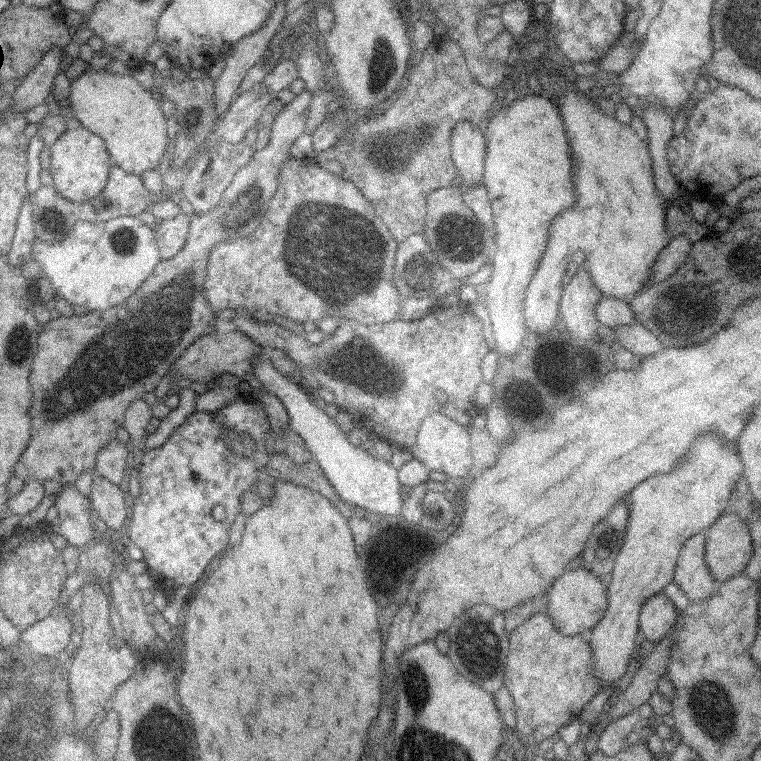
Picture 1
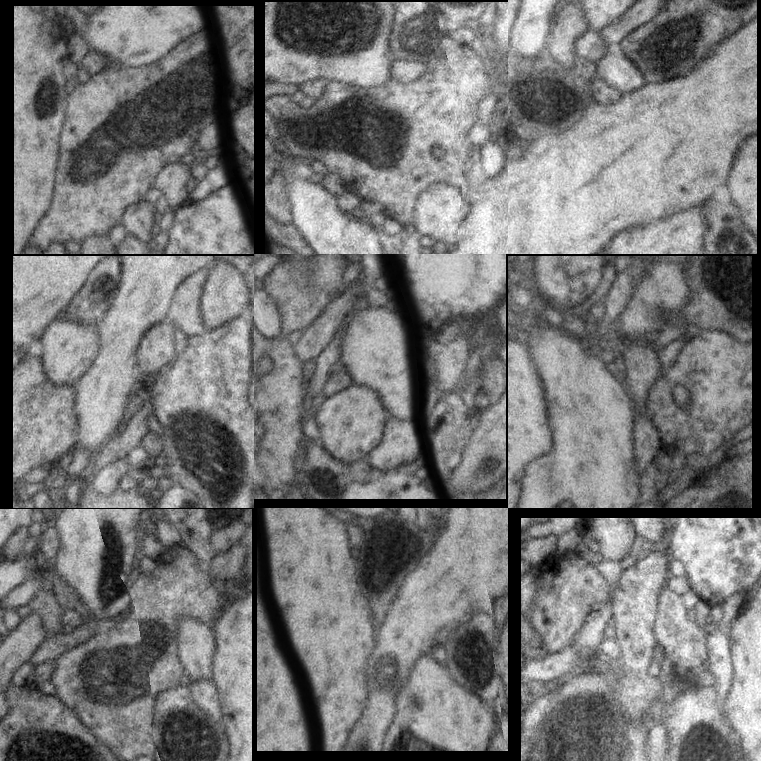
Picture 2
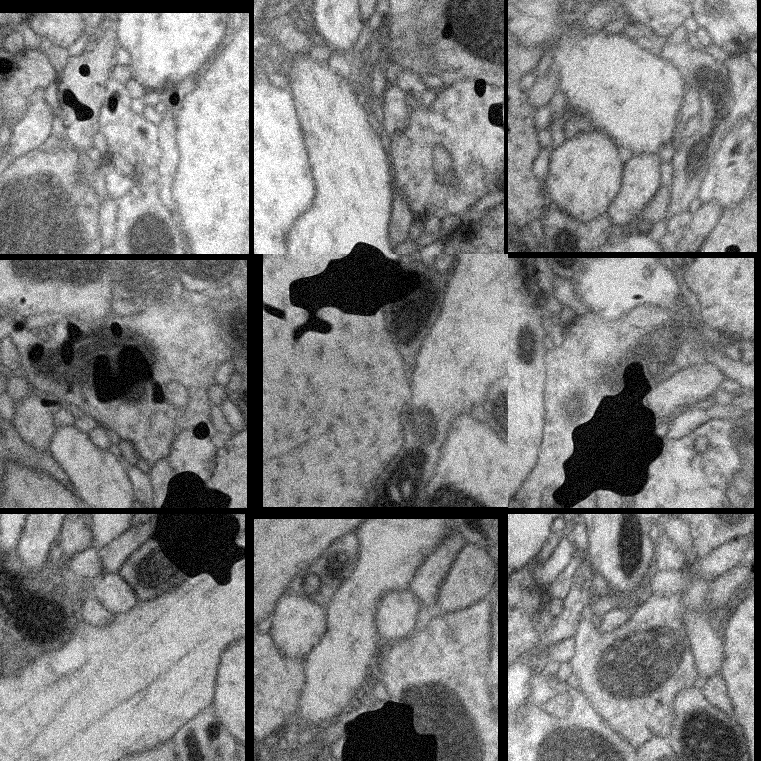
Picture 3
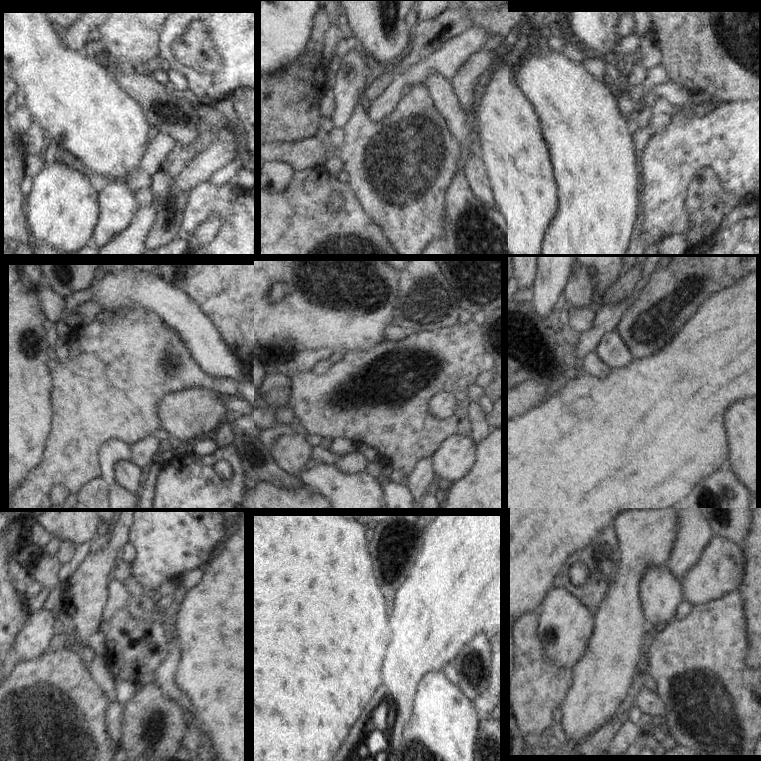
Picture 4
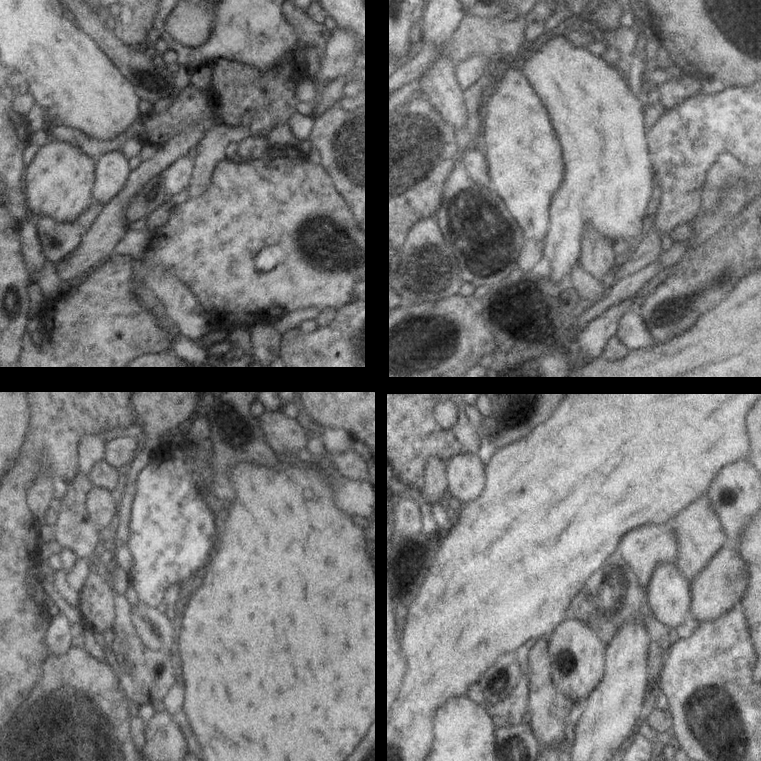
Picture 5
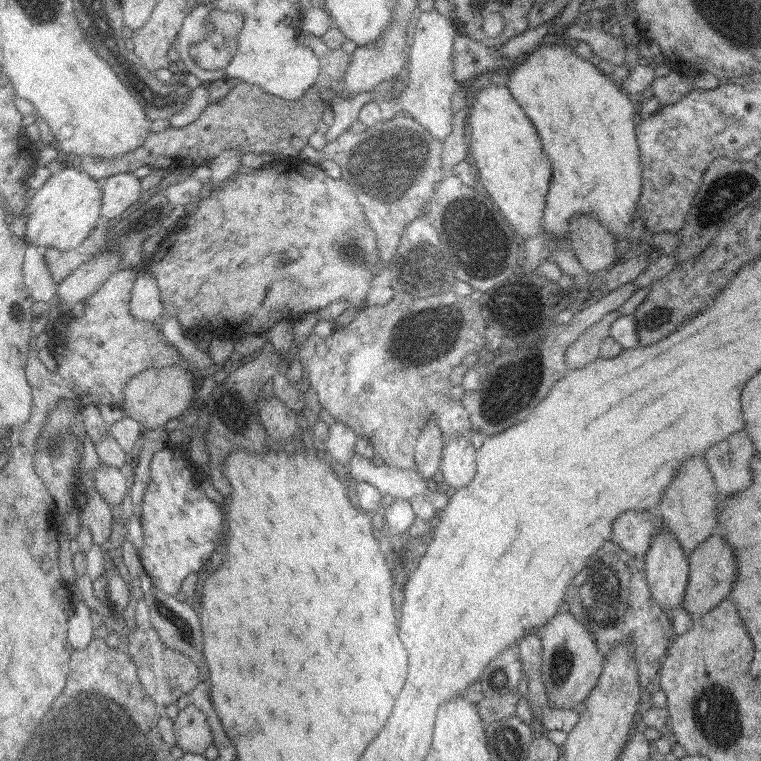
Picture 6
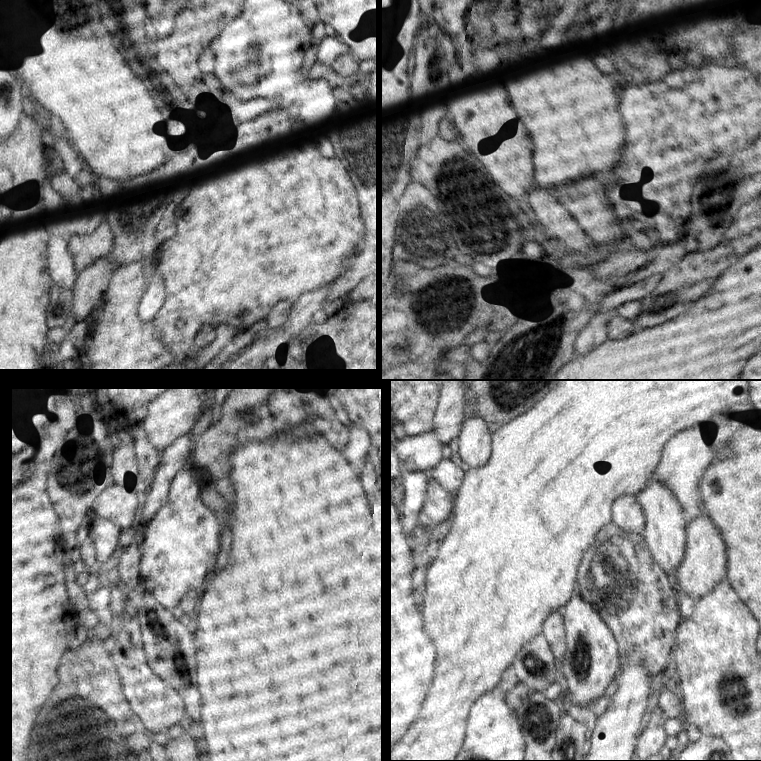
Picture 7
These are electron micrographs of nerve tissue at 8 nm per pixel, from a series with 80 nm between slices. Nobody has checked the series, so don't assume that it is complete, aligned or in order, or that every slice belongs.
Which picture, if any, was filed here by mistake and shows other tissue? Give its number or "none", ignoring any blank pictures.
none

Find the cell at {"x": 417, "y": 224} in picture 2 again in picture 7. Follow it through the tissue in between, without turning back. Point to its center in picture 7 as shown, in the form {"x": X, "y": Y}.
{"x": 475, "y": 445}

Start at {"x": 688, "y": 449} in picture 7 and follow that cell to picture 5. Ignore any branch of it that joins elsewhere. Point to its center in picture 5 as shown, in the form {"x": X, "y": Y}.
{"x": 700, "y": 536}

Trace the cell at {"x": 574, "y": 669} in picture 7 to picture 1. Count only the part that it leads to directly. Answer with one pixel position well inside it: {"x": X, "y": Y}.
{"x": 577, "y": 601}

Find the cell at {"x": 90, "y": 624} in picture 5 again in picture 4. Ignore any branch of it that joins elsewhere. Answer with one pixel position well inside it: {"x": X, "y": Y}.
{"x": 85, "y": 592}

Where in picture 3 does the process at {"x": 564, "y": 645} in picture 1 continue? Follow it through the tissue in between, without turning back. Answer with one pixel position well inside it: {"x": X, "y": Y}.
{"x": 269, "y": 685}

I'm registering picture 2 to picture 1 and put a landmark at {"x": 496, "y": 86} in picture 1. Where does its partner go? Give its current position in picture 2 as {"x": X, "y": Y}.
{"x": 229, "y": 587}

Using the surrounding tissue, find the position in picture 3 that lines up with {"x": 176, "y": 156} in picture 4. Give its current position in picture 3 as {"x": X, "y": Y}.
{"x": 703, "y": 119}

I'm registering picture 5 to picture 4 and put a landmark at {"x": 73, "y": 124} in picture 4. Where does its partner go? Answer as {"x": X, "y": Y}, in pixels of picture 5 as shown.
{"x": 74, "y": 101}

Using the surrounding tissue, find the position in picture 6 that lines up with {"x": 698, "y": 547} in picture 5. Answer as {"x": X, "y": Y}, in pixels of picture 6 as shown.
{"x": 693, "y": 528}

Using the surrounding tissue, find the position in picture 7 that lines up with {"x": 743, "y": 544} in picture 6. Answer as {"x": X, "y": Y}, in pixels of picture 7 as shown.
{"x": 736, "y": 519}

